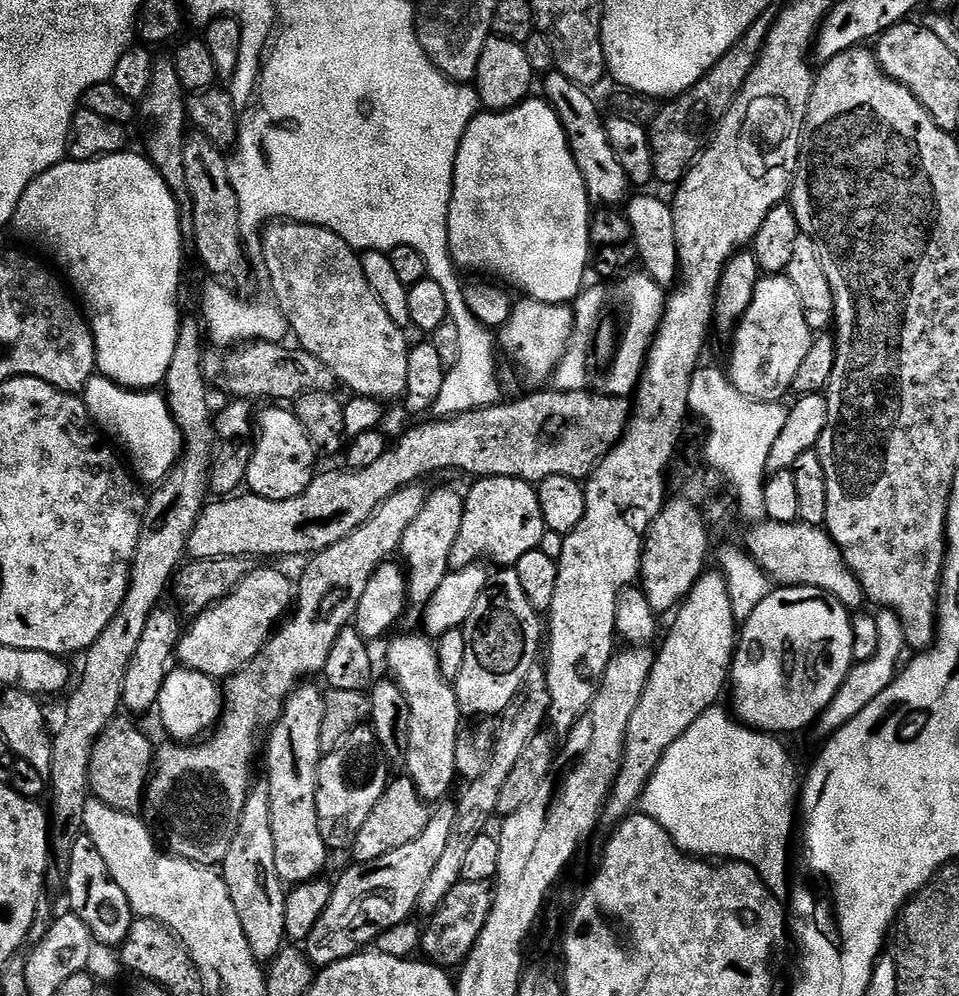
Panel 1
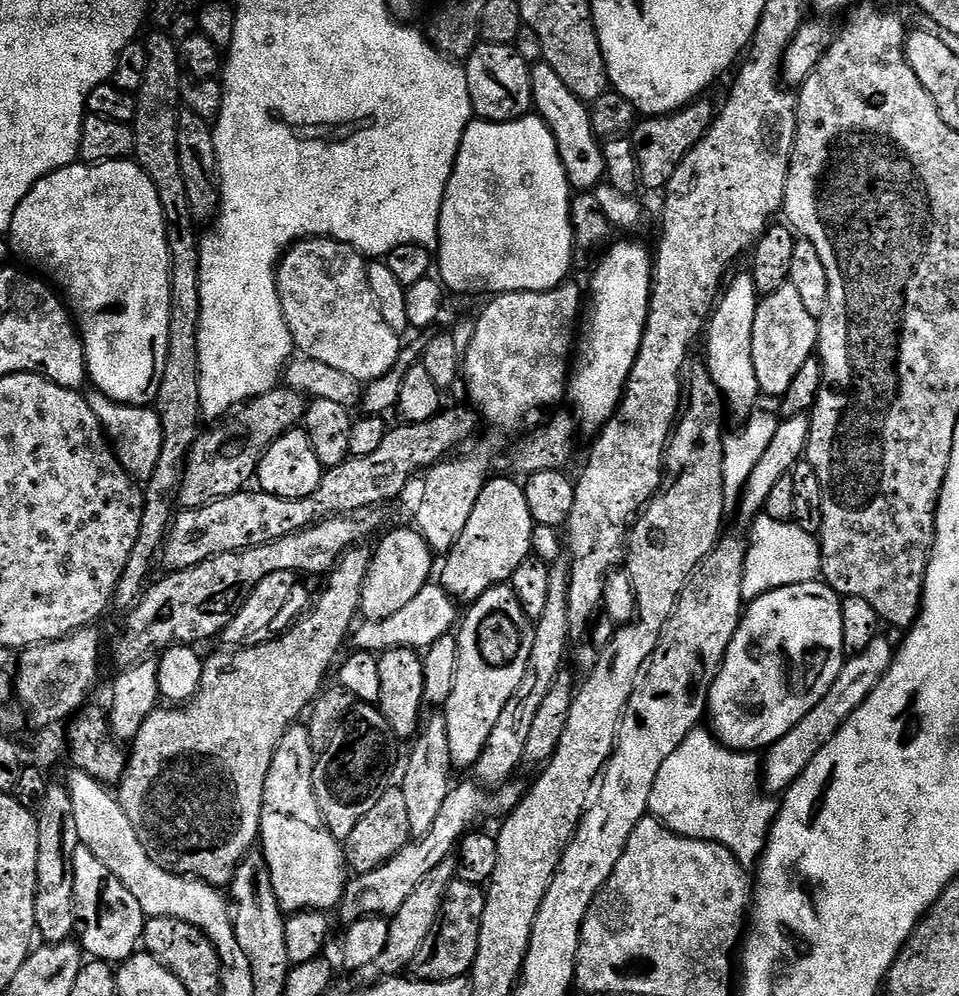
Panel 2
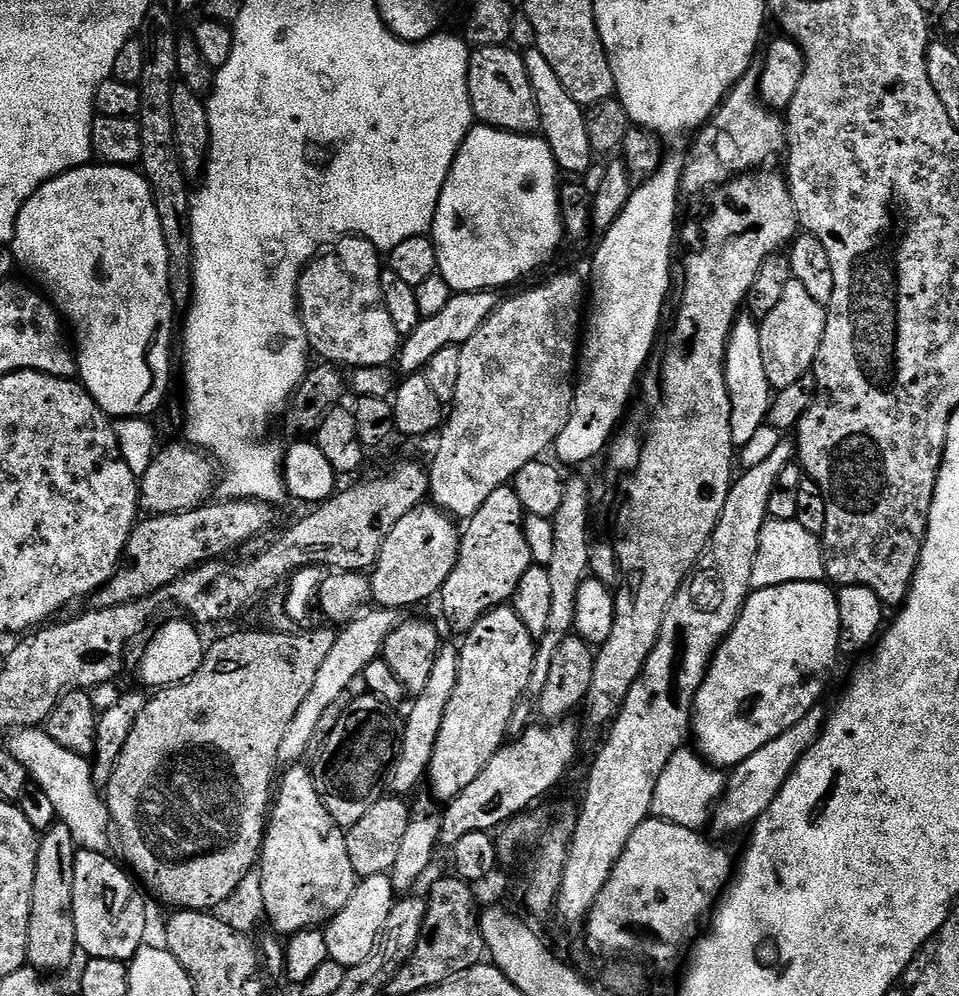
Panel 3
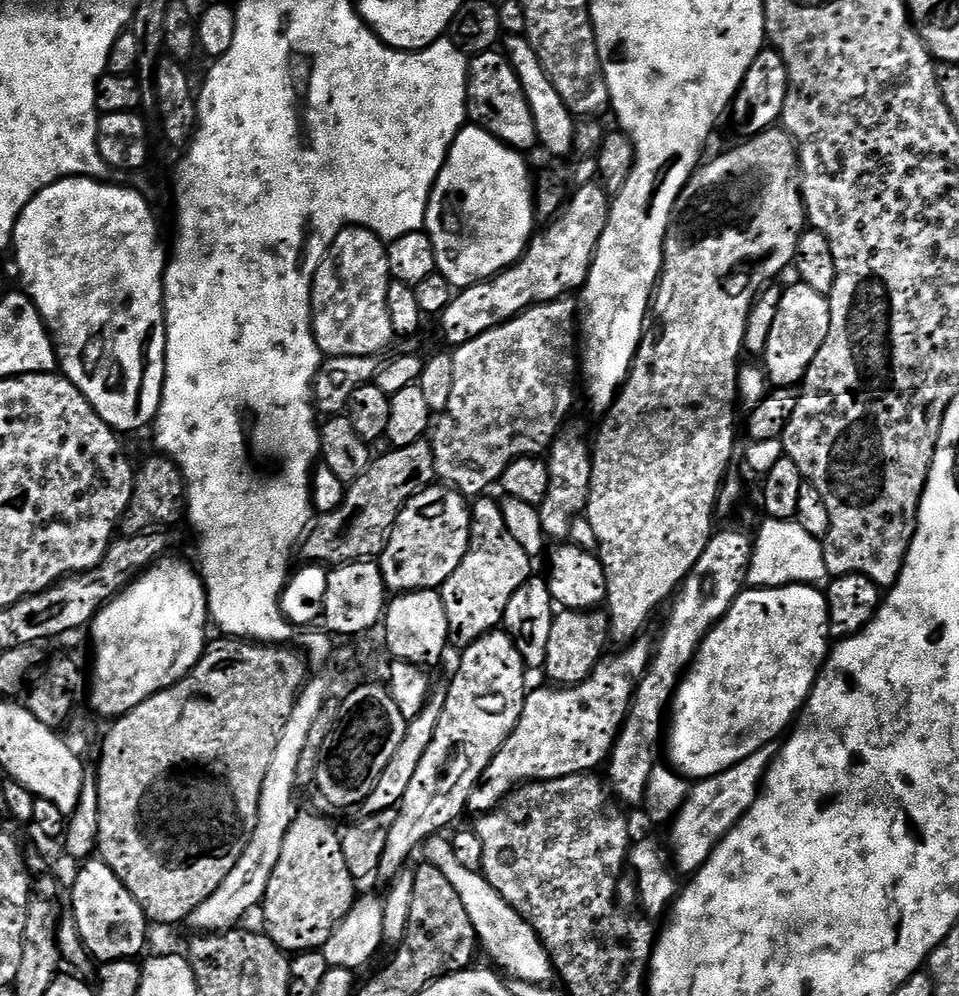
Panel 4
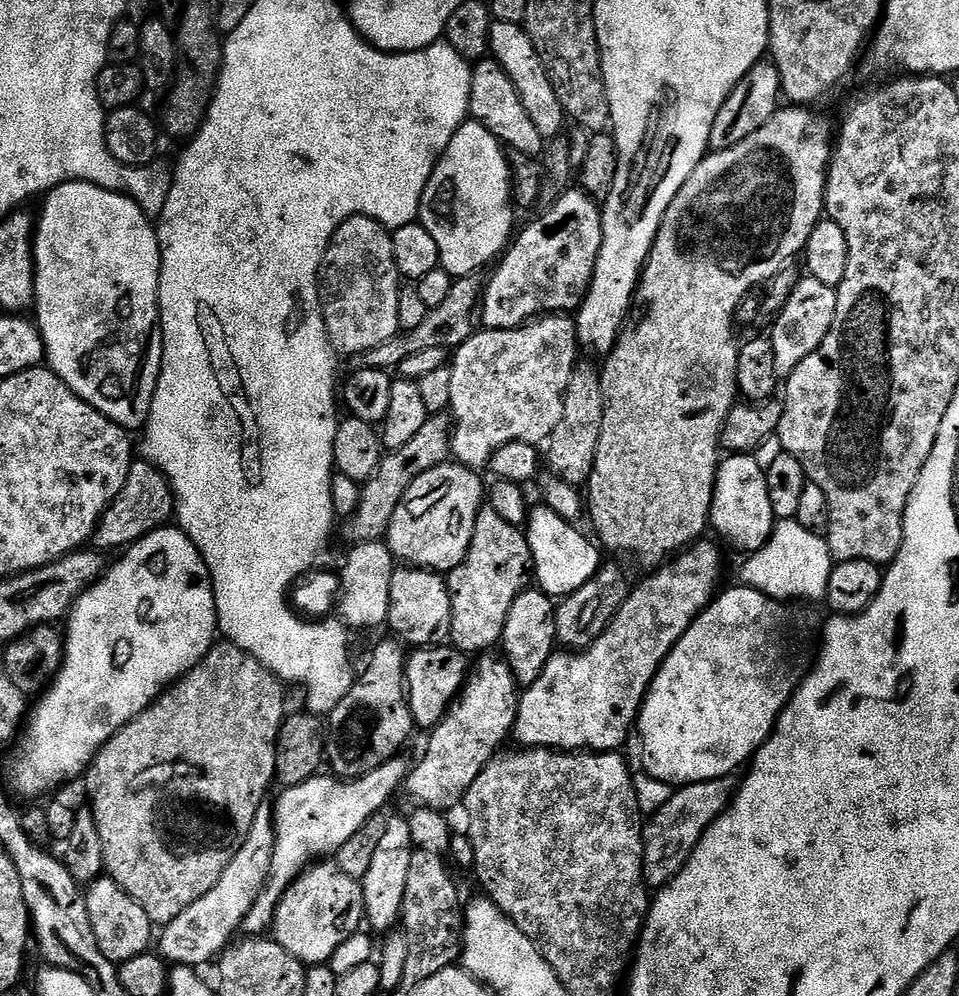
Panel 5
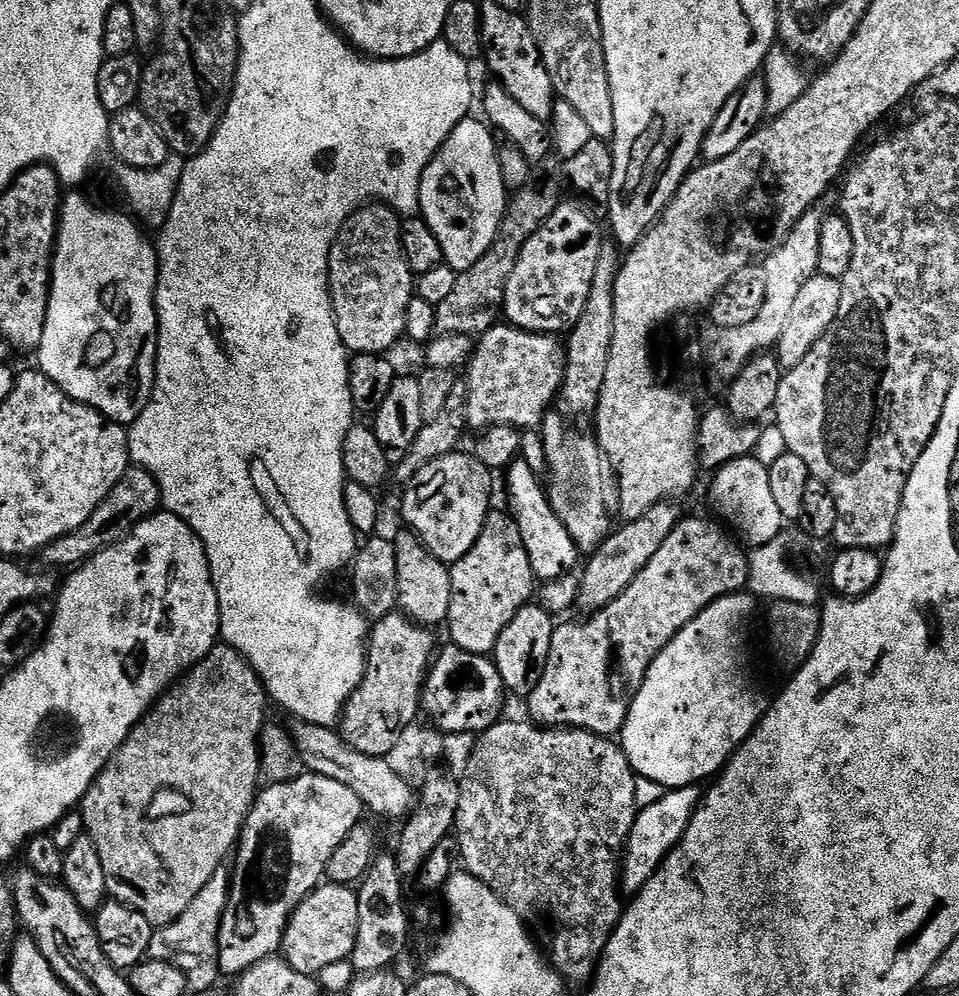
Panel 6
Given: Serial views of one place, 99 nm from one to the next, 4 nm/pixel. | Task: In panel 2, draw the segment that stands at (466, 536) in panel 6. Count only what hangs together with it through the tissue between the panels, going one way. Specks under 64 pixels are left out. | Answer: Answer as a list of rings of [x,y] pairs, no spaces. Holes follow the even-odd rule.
[[[415,527],[400,528],[389,536],[384,536],[371,553],[368,575],[364,578],[364,589],[360,599],[360,612],[365,621],[390,618],[390,614],[398,614],[402,606],[414,602],[418,590],[422,590],[433,579],[432,547],[424,541],[424,535]]]

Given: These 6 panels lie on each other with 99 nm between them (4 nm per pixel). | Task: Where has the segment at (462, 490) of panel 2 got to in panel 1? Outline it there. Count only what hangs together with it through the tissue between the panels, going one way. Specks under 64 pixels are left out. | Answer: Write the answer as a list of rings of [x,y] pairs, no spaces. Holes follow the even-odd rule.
[[[440,488],[437,492],[434,490],[428,492],[428,501],[422,506],[422,514],[418,514],[418,518],[414,518],[414,522],[410,522],[410,530],[406,530],[406,534],[402,538],[400,547],[398,549],[399,555],[404,555],[402,559],[403,567],[406,569],[406,596],[409,601],[412,600],[417,606],[423,605],[429,600],[433,594],[438,590],[438,586],[442,586],[442,578],[446,578],[449,574],[450,550],[454,546],[454,538],[458,538],[458,530],[462,530],[462,514],[464,513],[464,496],[461,493],[456,493],[452,488]]]

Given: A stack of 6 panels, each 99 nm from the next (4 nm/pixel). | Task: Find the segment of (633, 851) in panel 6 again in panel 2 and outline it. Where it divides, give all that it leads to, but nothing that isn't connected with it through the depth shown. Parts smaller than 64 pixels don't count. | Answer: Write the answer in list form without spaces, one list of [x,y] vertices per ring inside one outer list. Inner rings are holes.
[[[881,634],[874,638],[874,642],[870,642],[870,646],[866,646],[866,650],[862,650],[862,654],[845,659],[834,686],[826,690],[822,702],[818,702],[818,706],[814,706],[814,710],[810,710],[810,714],[806,714],[806,718],[802,718],[802,722],[798,722],[798,726],[790,730],[790,734],[783,736],[778,743],[763,753],[762,787],[765,792],[783,794],[788,791],[790,785],[802,774],[802,770],[806,770],[806,766],[814,762],[818,750],[822,750],[822,746],[826,746],[826,742],[830,742],[830,738],[838,734],[838,730],[848,721],[850,714],[854,714],[854,710],[858,710],[858,706],[866,702],[874,686],[878,686],[878,682],[888,672],[893,655],[894,644],[887,640],[887,635]]]

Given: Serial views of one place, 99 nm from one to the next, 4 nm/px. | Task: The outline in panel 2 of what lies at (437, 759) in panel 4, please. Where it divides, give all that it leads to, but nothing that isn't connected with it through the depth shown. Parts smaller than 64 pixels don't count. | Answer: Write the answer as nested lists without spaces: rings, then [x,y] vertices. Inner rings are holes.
[[[508,584],[486,590],[482,598],[471,601],[469,608],[472,609],[465,616],[463,613],[458,624],[458,670],[454,690],[442,708],[446,734],[450,738],[450,758],[457,769],[471,769],[478,762],[486,738],[490,738],[490,730],[494,730],[502,710],[506,710],[506,702],[510,702],[518,686],[522,686],[530,650],[534,650],[533,621],[522,610]]]

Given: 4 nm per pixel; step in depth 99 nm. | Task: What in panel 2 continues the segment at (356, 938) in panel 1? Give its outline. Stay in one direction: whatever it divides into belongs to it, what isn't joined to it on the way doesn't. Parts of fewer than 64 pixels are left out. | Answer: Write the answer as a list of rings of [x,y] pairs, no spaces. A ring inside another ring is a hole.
[[[509,782],[500,785],[489,795],[479,783],[471,783],[457,783],[452,787],[450,794],[446,794],[446,803],[442,805],[442,810],[438,813],[438,819],[435,820],[434,826],[430,826],[425,836],[410,842],[382,866],[369,872],[361,872],[355,878],[349,879],[348,887],[344,890],[344,898],[338,905],[338,913],[340,912],[345,922],[353,922],[361,917],[390,918],[393,916],[402,906],[402,902],[406,902],[414,886],[418,886],[418,882],[422,882],[422,878],[426,878],[426,874],[430,874],[430,870],[434,870],[438,862],[442,862],[447,856],[457,851],[462,837],[475,825],[472,823],[479,816],[486,815],[488,811],[500,812],[499,814],[513,812],[526,791],[525,785]]]

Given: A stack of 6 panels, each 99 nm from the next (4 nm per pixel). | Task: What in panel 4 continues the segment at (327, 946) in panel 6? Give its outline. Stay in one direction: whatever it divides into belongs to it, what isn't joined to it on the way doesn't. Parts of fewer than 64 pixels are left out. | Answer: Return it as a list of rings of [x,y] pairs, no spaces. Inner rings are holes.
[[[304,810],[297,811],[294,822],[288,828],[286,834],[286,842],[282,842],[282,858],[278,858],[278,866],[274,866],[274,870],[270,874],[270,886],[266,886],[266,894],[262,901],[262,913],[264,912],[264,925],[263,931],[269,938],[276,943],[279,948],[284,949],[289,954],[297,952],[311,952],[313,950],[323,949],[324,944],[327,942],[331,935],[338,930],[338,926],[342,923],[351,912],[358,897],[358,881],[350,874],[350,870],[346,867],[346,858],[342,855],[342,842],[340,841],[341,833],[336,832],[336,828],[324,816],[315,816],[312,812],[304,812]]]

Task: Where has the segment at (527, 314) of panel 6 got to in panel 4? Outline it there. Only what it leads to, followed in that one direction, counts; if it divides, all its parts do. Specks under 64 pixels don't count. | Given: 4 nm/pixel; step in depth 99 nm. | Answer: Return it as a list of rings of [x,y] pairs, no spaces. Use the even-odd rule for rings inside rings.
[[[593,182],[579,185],[569,195],[564,207],[543,225],[544,229],[541,227],[533,235],[517,264],[511,264],[491,280],[461,288],[453,295],[450,306],[446,306],[438,320],[444,327],[445,338],[452,346],[465,344],[478,338],[478,334],[513,320],[518,313],[535,304],[545,304],[579,293],[588,281],[596,247],[606,230],[611,209],[610,193],[603,184]]]

